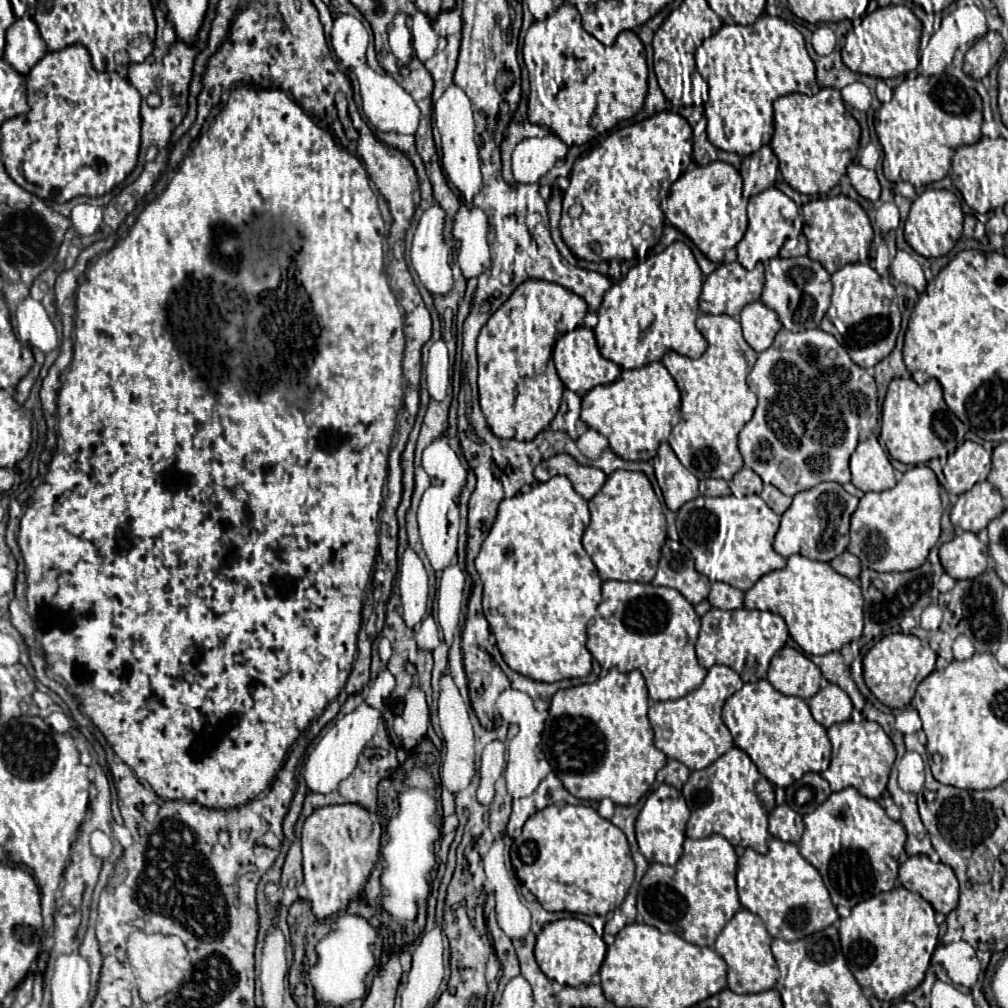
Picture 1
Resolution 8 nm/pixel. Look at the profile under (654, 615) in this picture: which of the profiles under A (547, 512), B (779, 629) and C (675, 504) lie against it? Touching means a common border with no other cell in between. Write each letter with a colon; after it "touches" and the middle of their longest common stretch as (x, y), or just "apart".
A: touches (598, 605)
B: touches (694, 647)
C: apart

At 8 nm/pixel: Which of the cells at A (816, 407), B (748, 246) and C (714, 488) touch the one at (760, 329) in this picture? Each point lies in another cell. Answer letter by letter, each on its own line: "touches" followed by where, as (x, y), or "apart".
A: touches (772, 342)
B: apart
C: apart

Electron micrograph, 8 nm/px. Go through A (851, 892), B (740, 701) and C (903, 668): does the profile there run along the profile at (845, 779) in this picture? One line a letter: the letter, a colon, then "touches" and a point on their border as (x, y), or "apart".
A: touches (858, 792)
B: touches (831, 750)
C: apart

